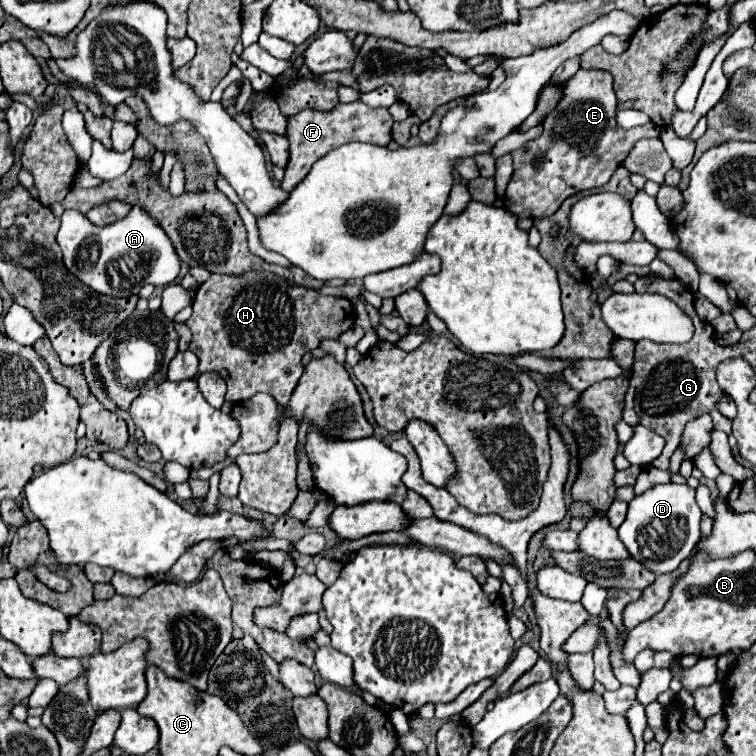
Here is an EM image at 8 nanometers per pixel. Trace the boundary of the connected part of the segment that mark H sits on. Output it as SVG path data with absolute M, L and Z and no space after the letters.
M245 272L239 276L211 274L209 280L197 288L193 314L185 324L193 332L189 350L199 358L199 370L213 370L227 382L225 400L243 402L257 392L267 392L279 406L285 406L305 370L301 364L303 354L315 350L323 338L339 338L339 334L353 326L353 320L353 306L345 298L321 296L275 274Z

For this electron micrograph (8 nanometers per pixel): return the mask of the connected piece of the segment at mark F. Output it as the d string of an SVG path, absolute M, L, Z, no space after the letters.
M359 100L349 102L349 104L337 104L329 112L303 110L295 116L289 116L287 118L289 162L285 166L285 176L281 180L281 188L291 192L307 176L307 172L315 160L319 160L327 152L331 152L347 142L359 140L359 142L369 142L369 144L377 144L377 146L387 146L391 142L391 126L393 126L393 118L387 108L371 108Z

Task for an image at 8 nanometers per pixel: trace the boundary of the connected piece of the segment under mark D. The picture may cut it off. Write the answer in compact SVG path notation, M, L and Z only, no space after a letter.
M657 484L629 502L625 522L619 526L619 538L629 550L631 558L641 562L655 574L673 572L685 560L701 538L699 520L701 510L695 502L695 490L687 484Z

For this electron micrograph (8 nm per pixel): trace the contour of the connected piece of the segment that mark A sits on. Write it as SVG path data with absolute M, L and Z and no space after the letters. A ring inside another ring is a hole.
M131 208L131 212L105 228L95 226L85 214L75 210L65 210L61 216L61 228L57 232L57 242L63 252L65 268L77 276L83 284L91 290L105 294L105 296L129 296L137 294L143 284L165 286L171 284L179 276L179 256L173 250L171 240L167 234L151 220L151 216L141 208ZM119 258L127 262L129 272L123 272L119 266ZM85 264L91 266L85 266ZM123 282L129 282L129 288Z

